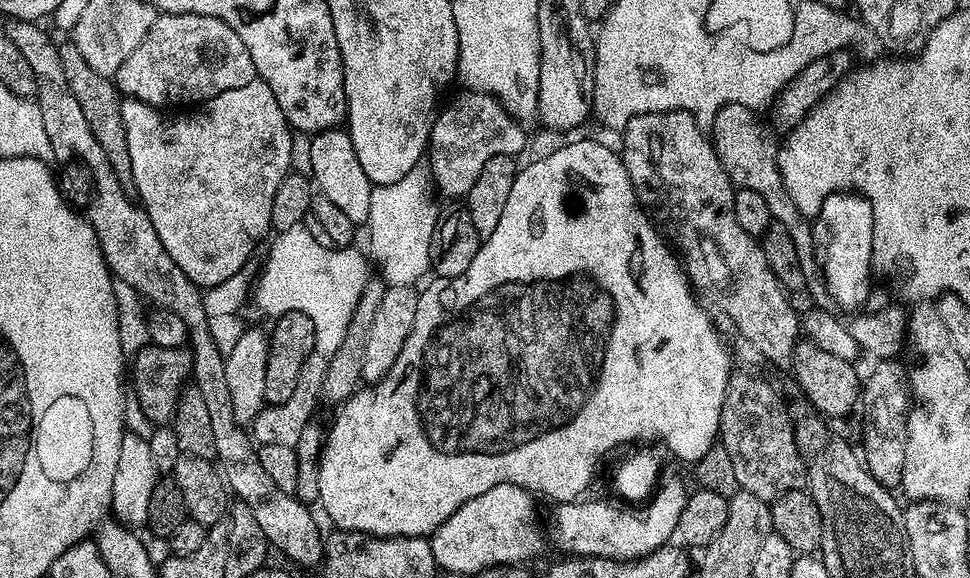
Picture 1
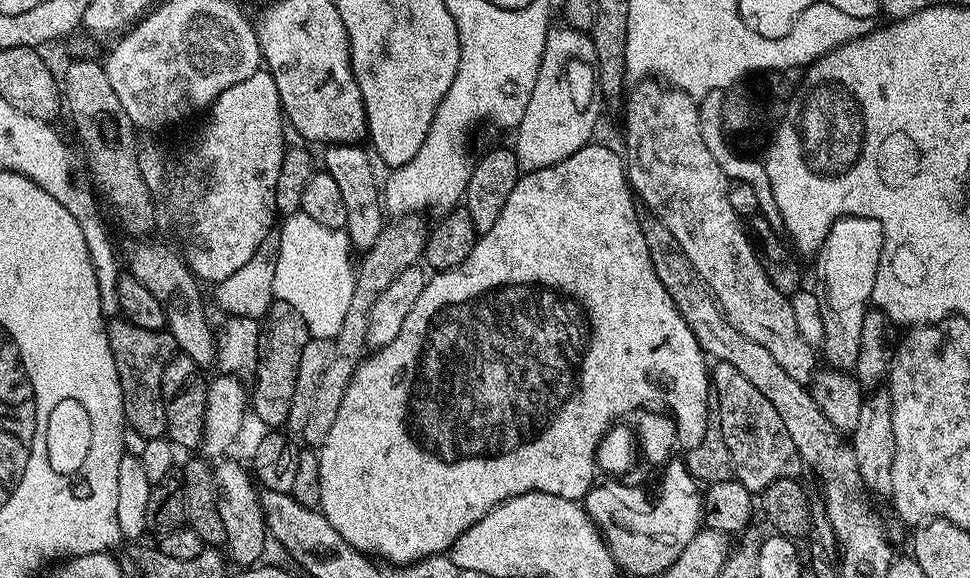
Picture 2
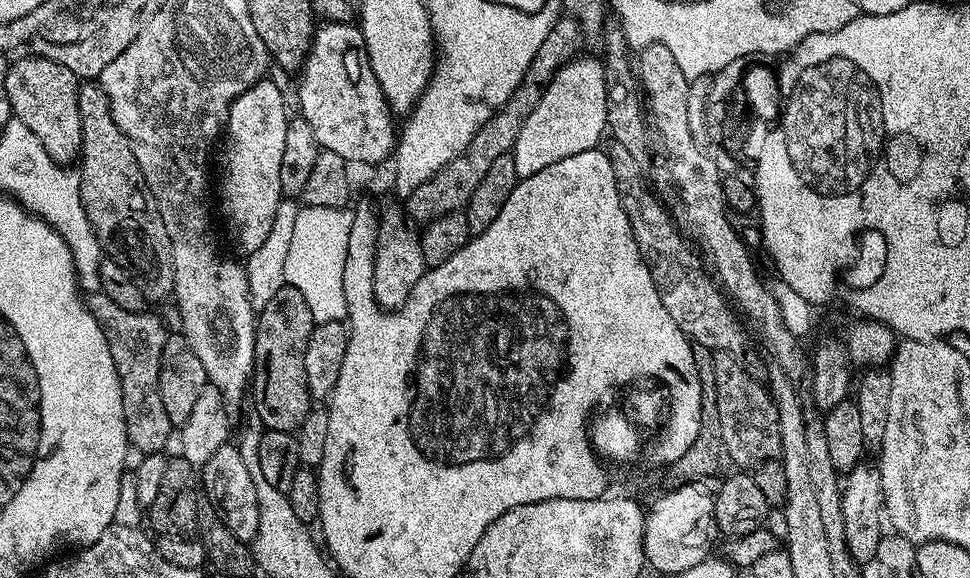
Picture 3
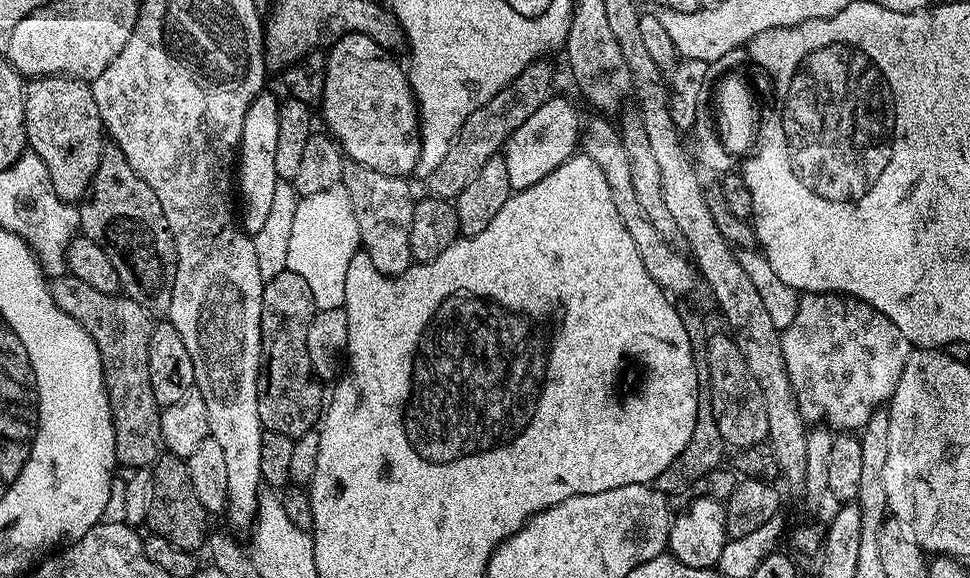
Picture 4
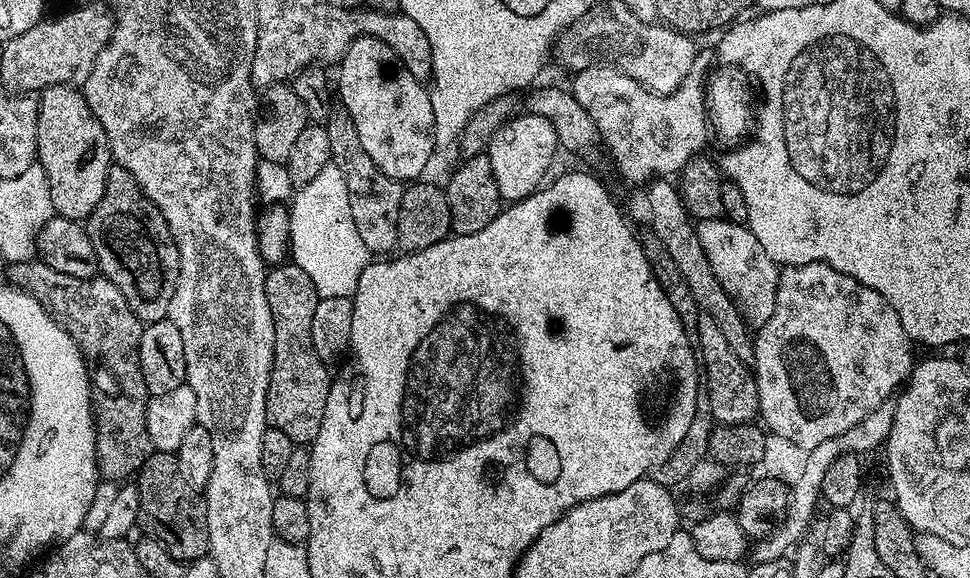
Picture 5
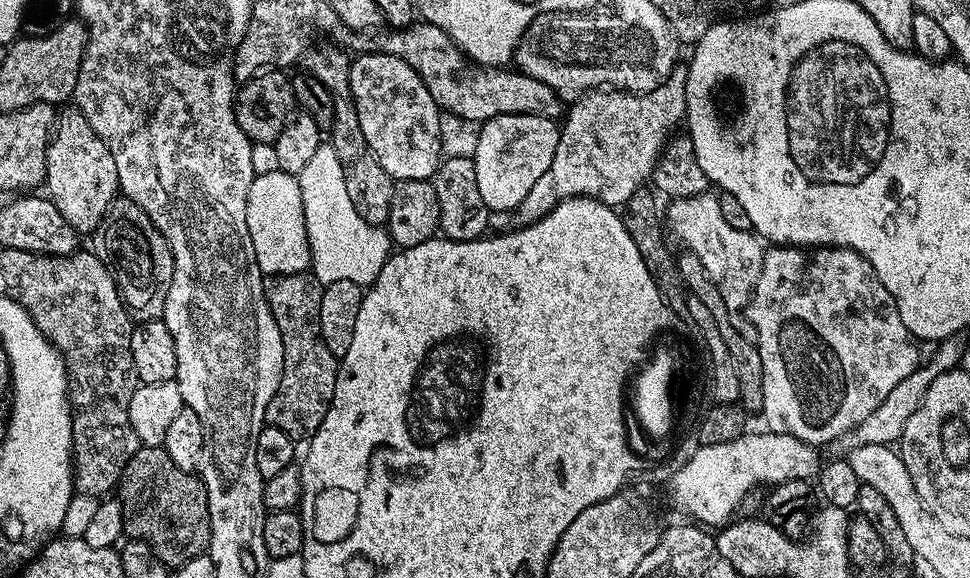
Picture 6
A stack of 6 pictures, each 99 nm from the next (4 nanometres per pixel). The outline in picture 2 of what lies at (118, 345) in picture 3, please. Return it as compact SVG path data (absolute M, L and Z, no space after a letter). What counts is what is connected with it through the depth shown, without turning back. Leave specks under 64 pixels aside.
M123 318L107 321L108 341L114 354L114 366L124 395L124 419L127 427L133 428L145 440L159 440L168 431L166 406L162 398L162 374L168 361L177 355L174 338L168 331L142 330Z

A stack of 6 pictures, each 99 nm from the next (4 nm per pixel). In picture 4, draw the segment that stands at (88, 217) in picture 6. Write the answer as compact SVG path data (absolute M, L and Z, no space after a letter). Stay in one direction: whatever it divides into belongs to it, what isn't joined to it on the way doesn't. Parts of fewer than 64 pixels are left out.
M37 76L29 79L24 90L24 125L26 126L26 138L28 139L27 147L31 149L31 151L36 152L38 158L42 158L42 162L46 162L46 170L50 174L50 182L54 186L54 194L58 194L58 198L69 202L83 201L92 187L94 170L98 170L98 158L102 156L102 150L106 143L104 123L98 114L98 102L94 102L91 83L86 80L75 80L69 76Z

